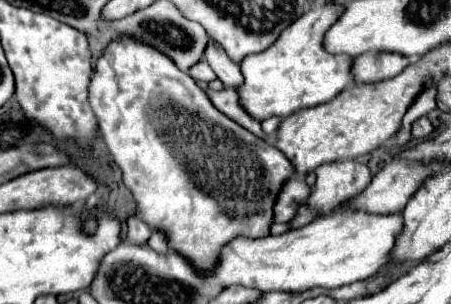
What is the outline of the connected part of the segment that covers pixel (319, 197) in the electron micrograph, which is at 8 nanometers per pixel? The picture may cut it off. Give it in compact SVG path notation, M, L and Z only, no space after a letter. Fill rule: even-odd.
M337 161L317 167L317 181L307 203L321 215L331 213L341 203L353 199L367 183L371 183L371 171L359 161Z

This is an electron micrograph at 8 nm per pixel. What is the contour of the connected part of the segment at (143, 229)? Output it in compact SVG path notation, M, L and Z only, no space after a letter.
M137 215L129 217L127 225L129 225L129 233L127 233L129 243L131 243L131 245L145 245L147 239L151 237L151 229L149 229L149 225L145 225Z

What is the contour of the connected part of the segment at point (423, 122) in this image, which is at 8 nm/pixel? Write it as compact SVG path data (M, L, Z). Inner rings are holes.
M421 117L421 119L417 119L417 121L413 123L413 129L411 129L413 137L417 137L417 139L423 139L423 137L427 137L431 131L433 131L433 125L431 125L431 121L429 121L427 117Z

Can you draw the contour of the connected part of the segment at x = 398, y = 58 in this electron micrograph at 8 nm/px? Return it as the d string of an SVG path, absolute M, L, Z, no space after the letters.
M359 55L353 59L353 75L359 83L375 83L399 75L409 63L405 55Z

